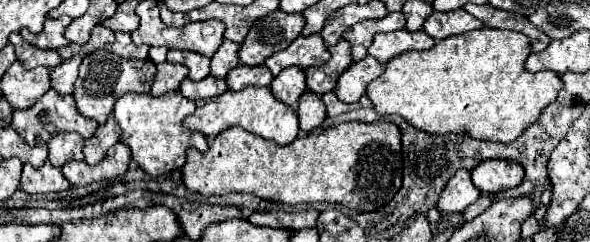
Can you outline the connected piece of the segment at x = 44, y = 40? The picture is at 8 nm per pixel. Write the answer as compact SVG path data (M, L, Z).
M58 17L58 19L46 19L46 25L42 29L42 33L34 35L28 29L22 29L20 35L30 41L32 45L40 47L40 49L60 49L62 45L68 43L68 39L64 37L64 29L70 25L70 17Z

